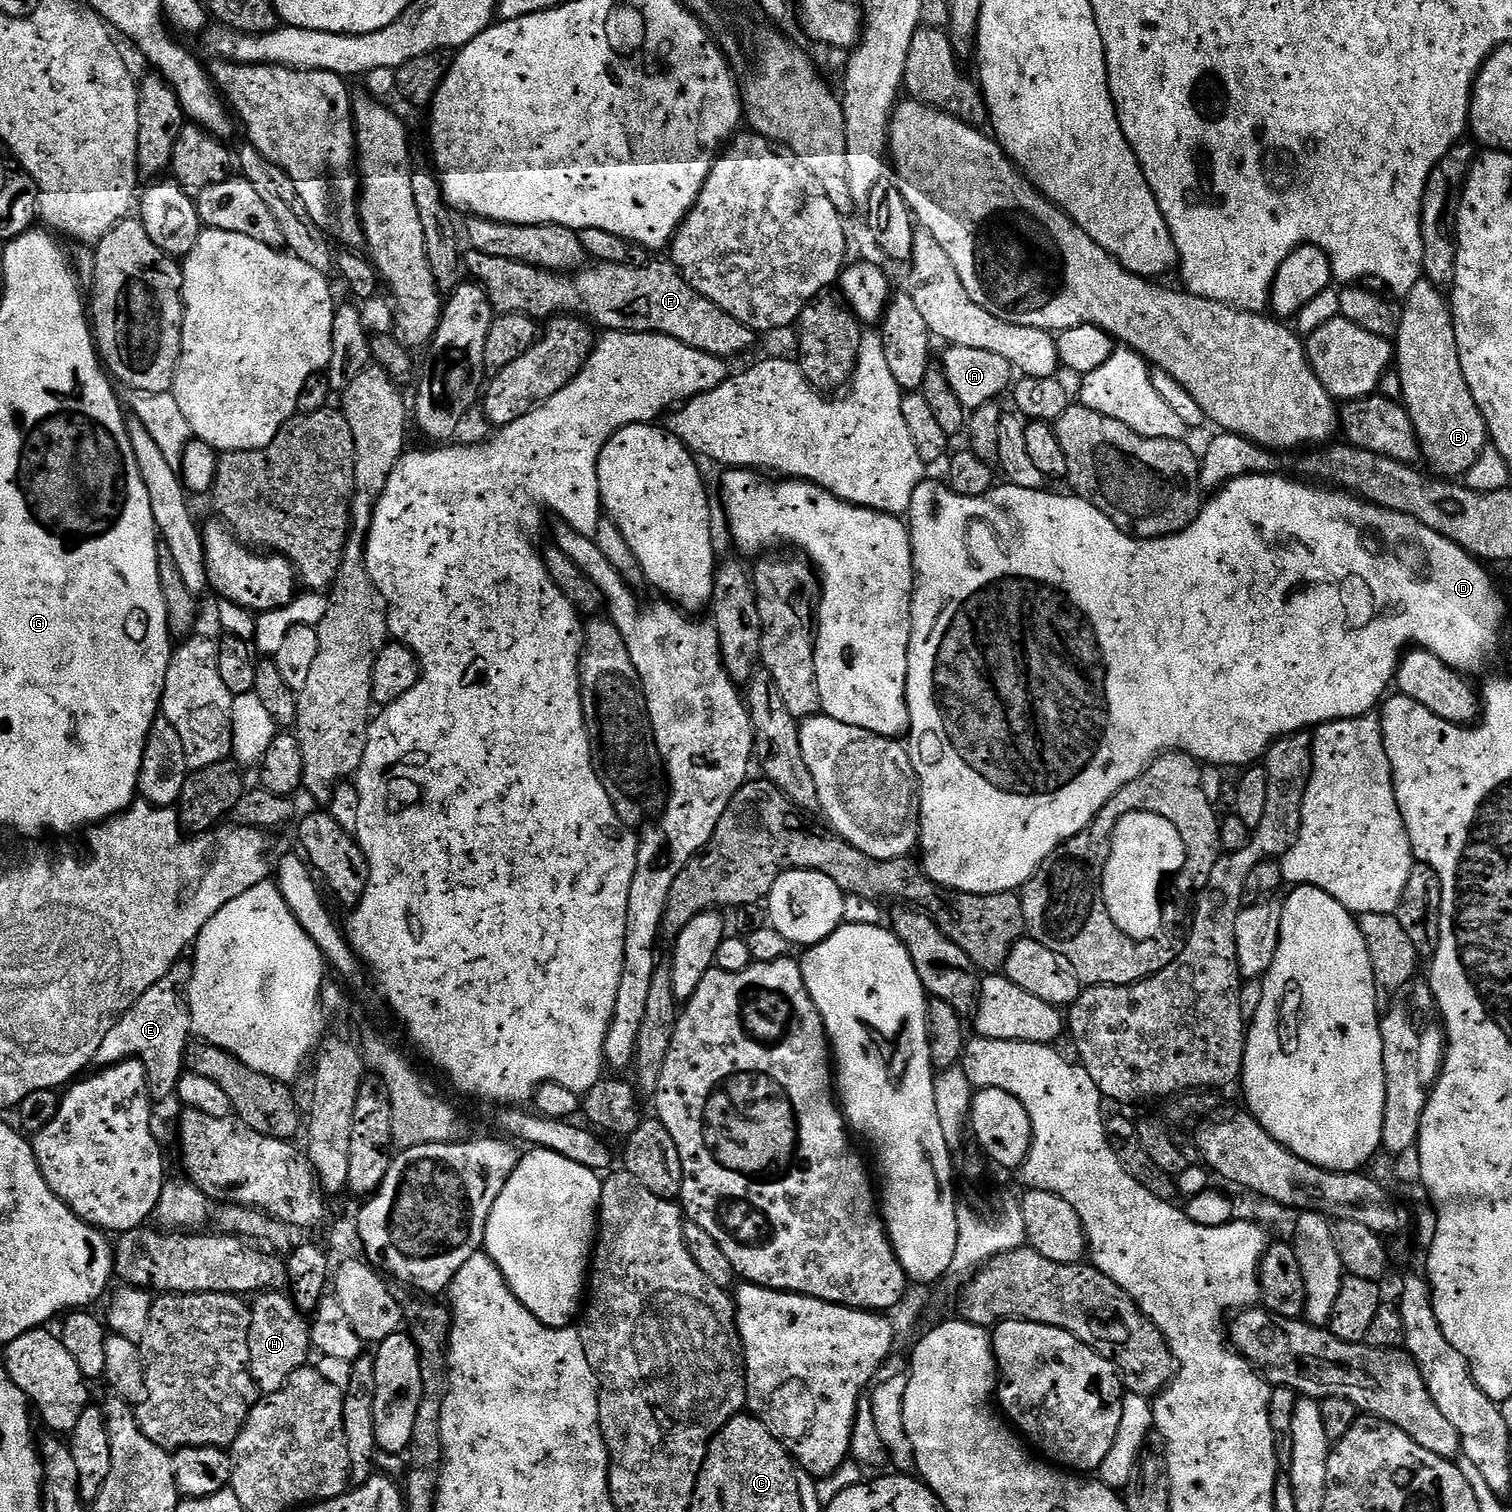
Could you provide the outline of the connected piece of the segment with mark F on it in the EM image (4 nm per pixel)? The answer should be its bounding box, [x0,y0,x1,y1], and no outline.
[466,251,758,358]

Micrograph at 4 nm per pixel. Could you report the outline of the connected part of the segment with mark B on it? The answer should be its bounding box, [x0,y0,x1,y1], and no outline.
[1394,278,1490,478]

